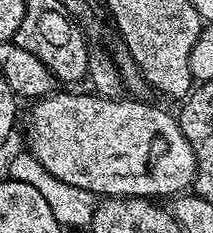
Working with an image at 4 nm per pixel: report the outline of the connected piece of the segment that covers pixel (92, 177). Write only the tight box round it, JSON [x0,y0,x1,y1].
[26,91,195,199]

